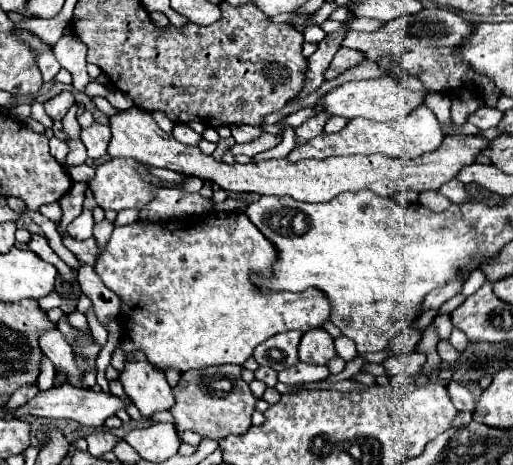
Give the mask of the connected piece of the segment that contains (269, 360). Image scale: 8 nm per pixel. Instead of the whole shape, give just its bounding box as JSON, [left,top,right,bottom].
[254,330,302,372]

